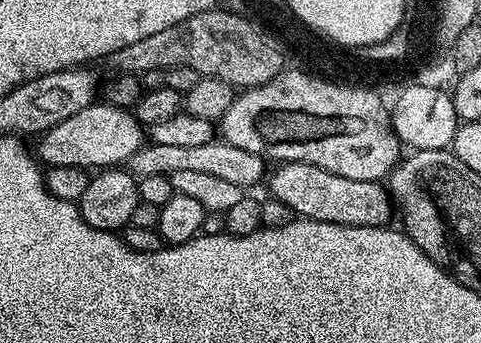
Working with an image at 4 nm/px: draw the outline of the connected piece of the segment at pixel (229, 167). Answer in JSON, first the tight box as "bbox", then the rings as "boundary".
{"bbox":[127,139,267,191],"boundary":[[[215,139],[211,143],[203,143],[200,147],[178,147],[146,143],[135,155],[131,155],[127,168],[134,177],[140,179],[147,175],[163,175],[169,178],[175,171],[204,171],[207,175],[215,175],[219,179],[227,179],[235,183],[242,191],[249,191],[252,185],[257,185],[267,177],[266,158],[255,155],[251,151],[243,151],[224,139]]]}

